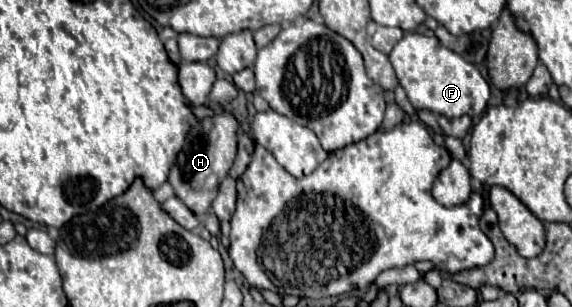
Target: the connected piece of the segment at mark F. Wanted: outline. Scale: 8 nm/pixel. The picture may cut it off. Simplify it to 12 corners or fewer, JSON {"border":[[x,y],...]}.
{"border":[[437,37],[389,61],[415,109],[477,117],[489,85]]}

